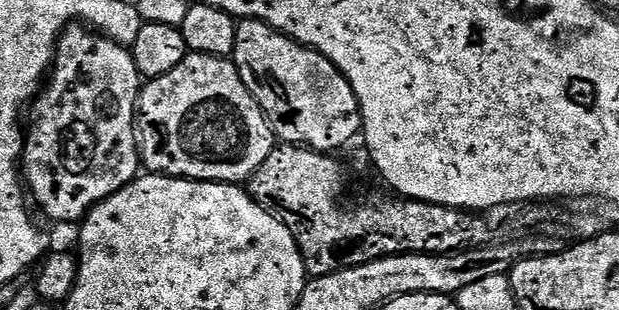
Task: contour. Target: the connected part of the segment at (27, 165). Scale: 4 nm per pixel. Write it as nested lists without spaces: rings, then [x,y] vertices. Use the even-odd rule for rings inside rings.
[[[73,24],[57,39],[57,49],[51,73],[43,89],[31,103],[33,119],[28,119],[23,134],[23,149],[19,163],[24,185],[37,201],[37,206],[49,217],[50,223],[80,223],[93,207],[110,193],[105,182],[117,182],[118,187],[138,177],[142,169],[135,140],[137,99],[141,97],[143,79],[137,71],[132,53],[81,24]]]

